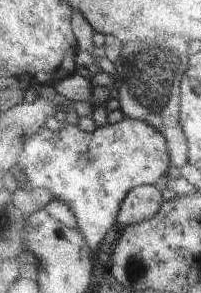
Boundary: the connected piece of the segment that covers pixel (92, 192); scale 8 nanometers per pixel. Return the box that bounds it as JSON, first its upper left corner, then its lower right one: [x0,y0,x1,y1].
[17,115,172,255]

